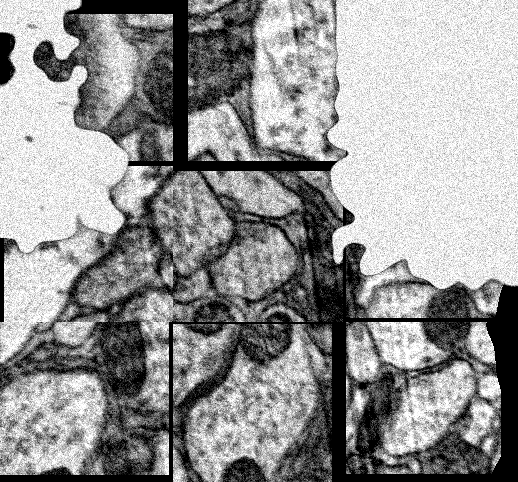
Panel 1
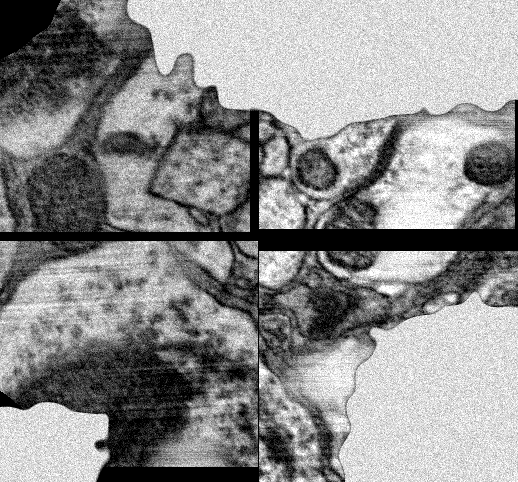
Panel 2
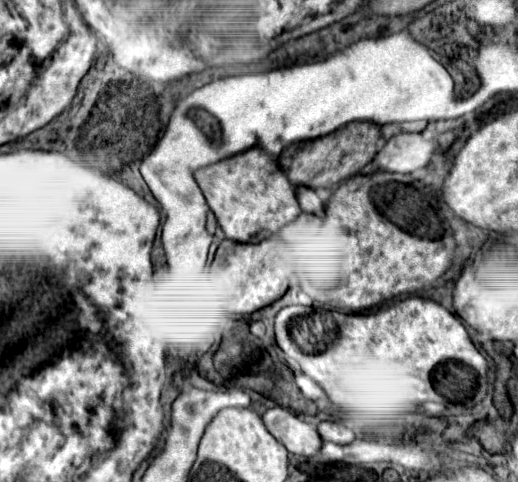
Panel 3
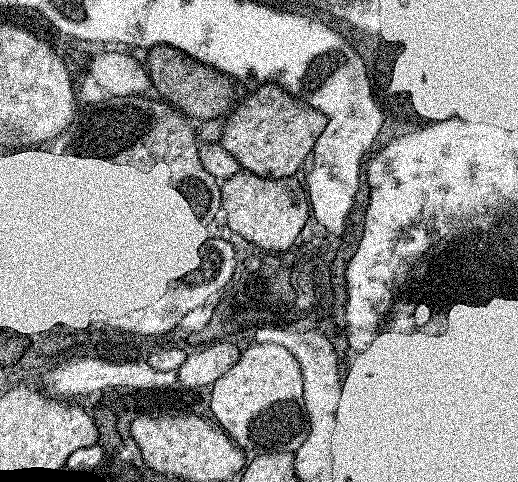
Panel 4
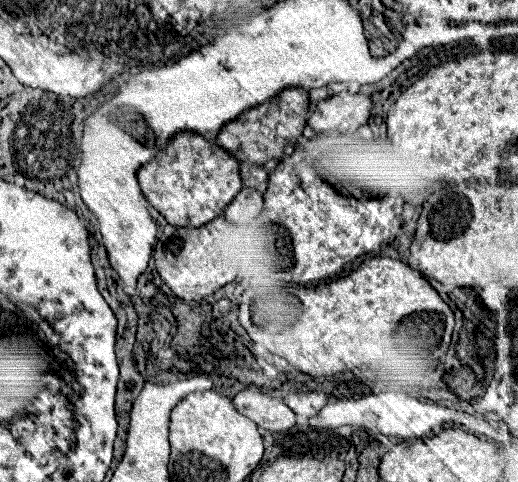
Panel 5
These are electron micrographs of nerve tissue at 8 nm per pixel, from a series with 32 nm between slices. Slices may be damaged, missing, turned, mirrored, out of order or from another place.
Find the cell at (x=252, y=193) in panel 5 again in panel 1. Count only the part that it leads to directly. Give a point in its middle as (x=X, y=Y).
(x=187, y=290)

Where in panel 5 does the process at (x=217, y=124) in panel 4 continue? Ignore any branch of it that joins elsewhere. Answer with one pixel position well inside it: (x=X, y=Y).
(x=253, y=175)

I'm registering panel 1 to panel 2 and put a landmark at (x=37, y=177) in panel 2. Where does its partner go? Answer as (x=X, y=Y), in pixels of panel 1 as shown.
(x=160, y=62)

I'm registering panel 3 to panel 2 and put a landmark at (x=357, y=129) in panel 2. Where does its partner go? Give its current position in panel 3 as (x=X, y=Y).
(x=379, y=265)

